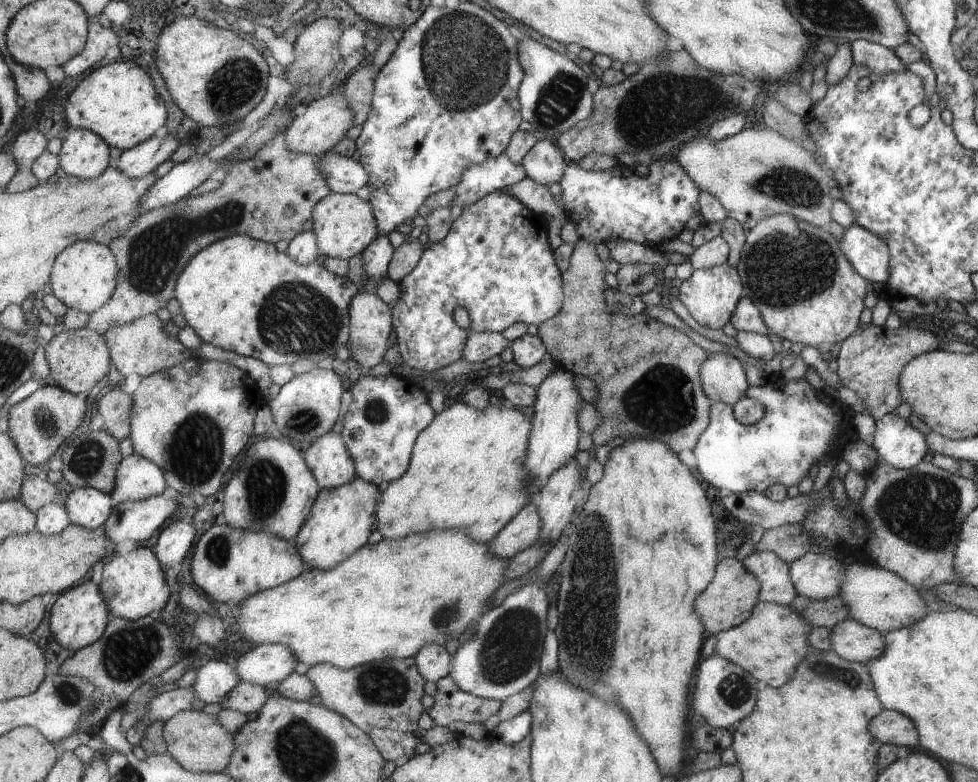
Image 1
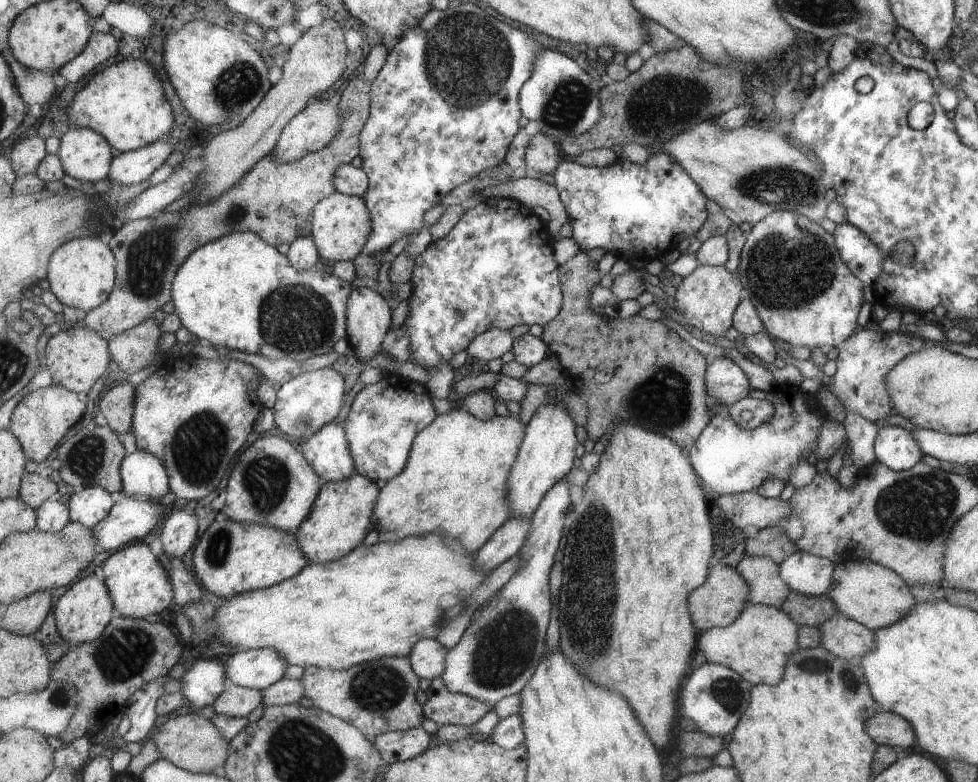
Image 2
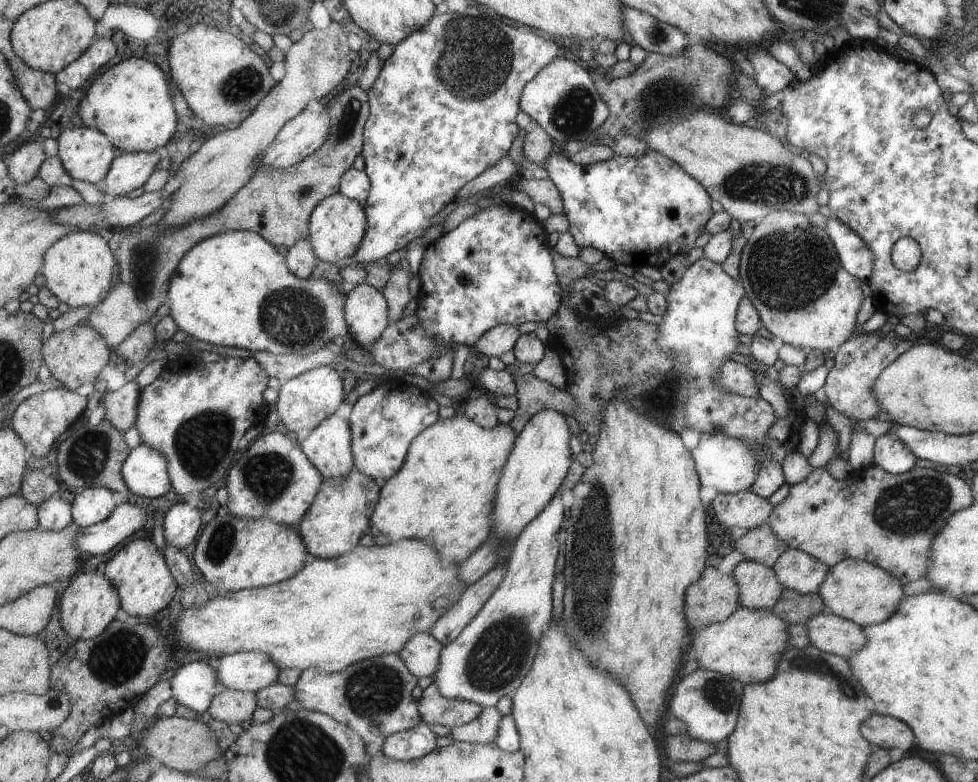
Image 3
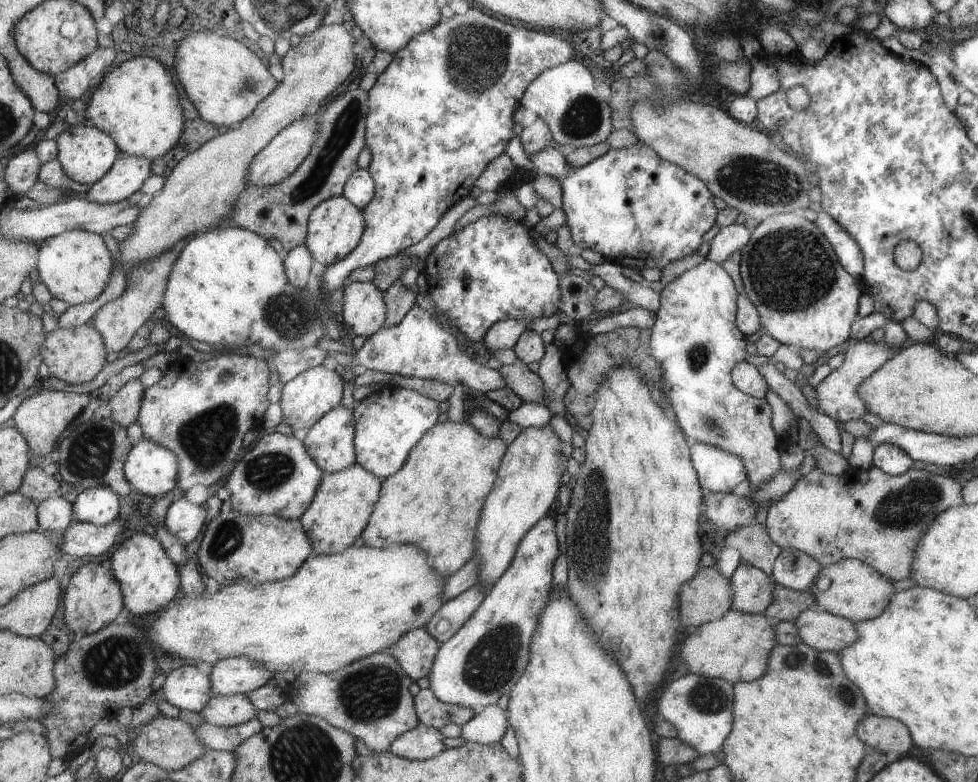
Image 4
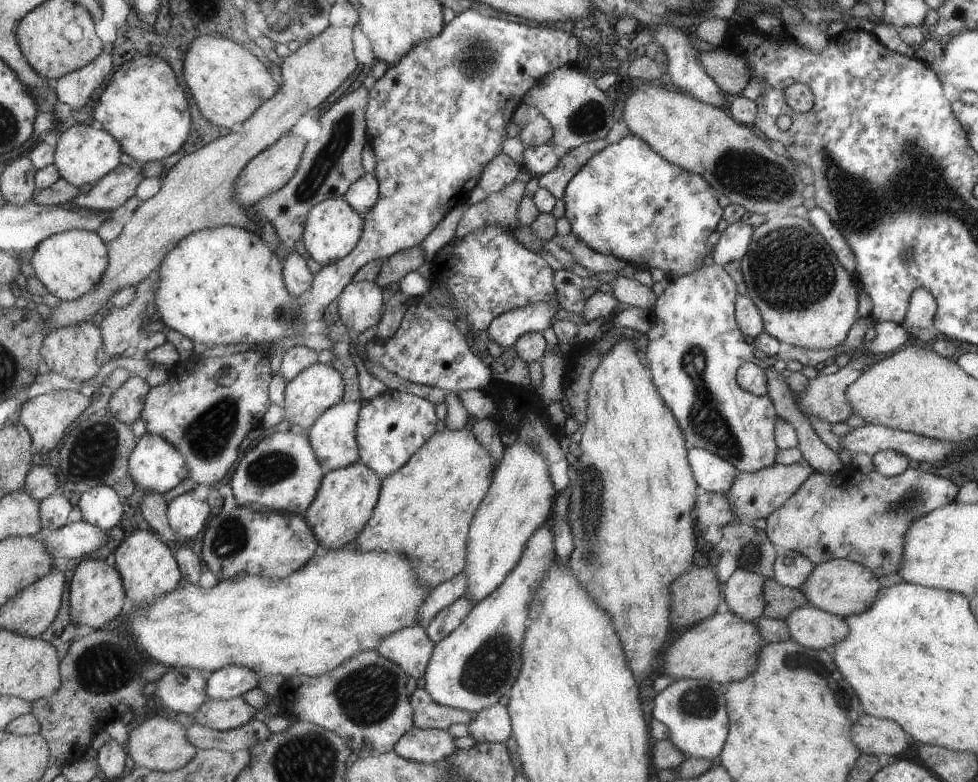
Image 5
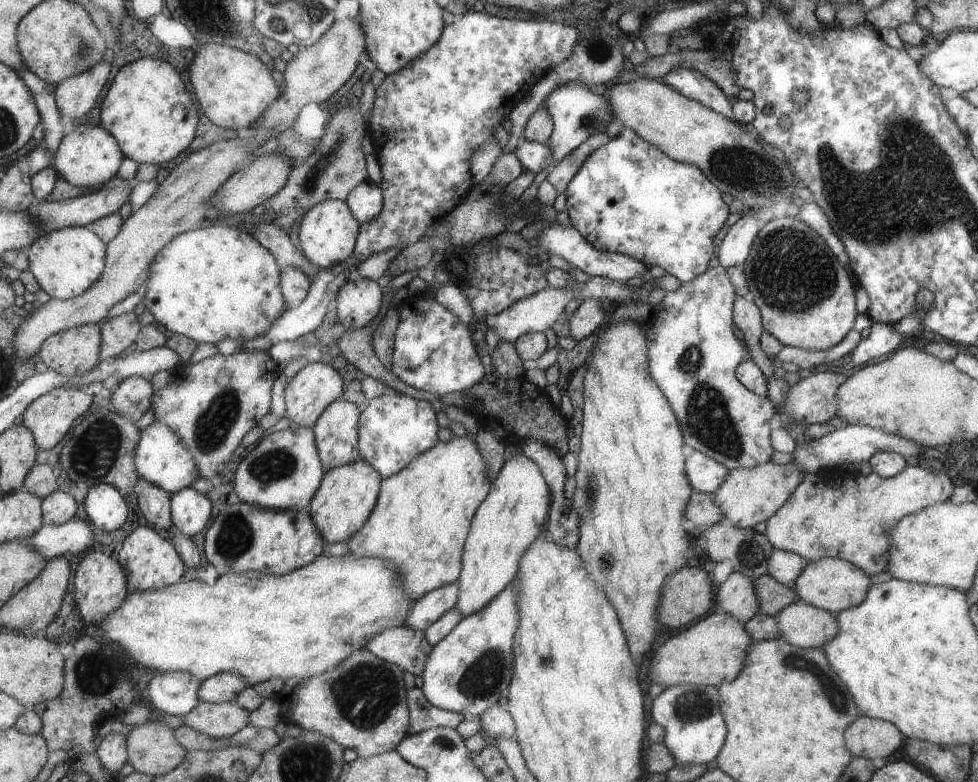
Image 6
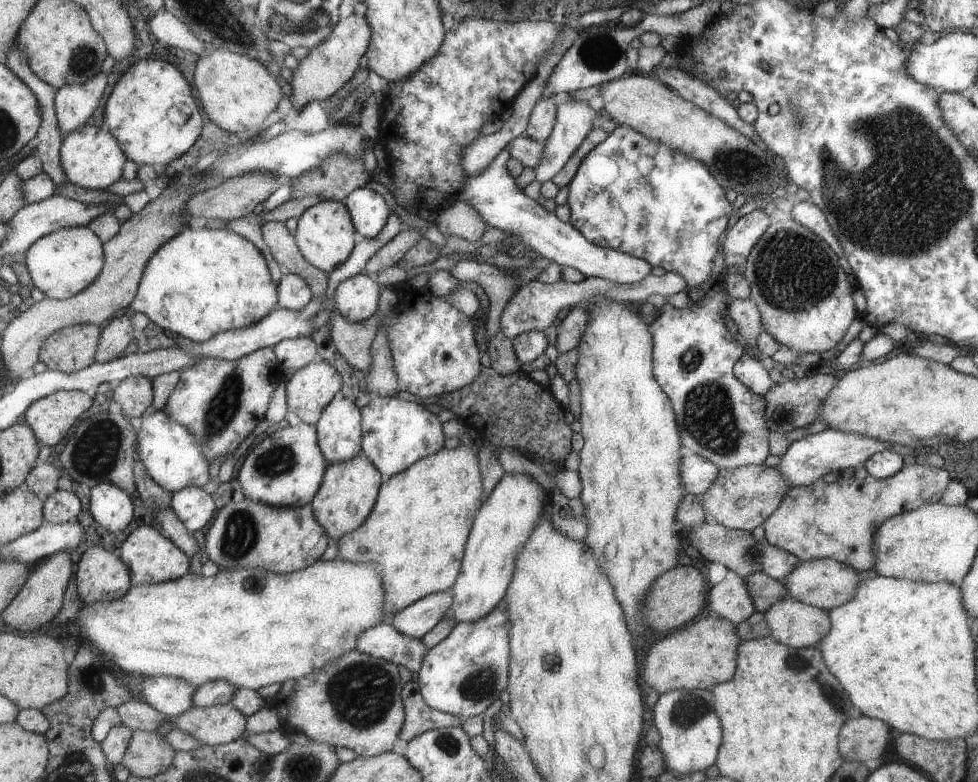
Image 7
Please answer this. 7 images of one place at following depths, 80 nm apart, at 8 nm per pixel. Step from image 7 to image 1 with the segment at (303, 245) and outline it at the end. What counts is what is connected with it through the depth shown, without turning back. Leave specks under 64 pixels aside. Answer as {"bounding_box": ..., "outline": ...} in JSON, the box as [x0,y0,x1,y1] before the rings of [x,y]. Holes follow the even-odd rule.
{"bounding_box":[313,193,380,259],"outline":[[[331,193],[314,210],[313,230],[323,256],[352,259],[361,255],[378,237],[380,230],[371,201],[363,200],[355,193]]]}

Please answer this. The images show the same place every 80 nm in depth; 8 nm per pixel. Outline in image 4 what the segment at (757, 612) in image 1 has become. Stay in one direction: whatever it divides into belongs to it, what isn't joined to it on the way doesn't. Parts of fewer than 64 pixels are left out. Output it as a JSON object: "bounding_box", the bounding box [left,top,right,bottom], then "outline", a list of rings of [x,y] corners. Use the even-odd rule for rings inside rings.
{"bounding_box":[681,610,777,685],"outline":[[[729,610],[720,619],[709,621],[697,627],[696,630],[687,636],[681,644],[681,664],[687,666],[686,673],[695,673],[723,679],[729,681],[732,685],[736,682],[754,681],[760,679],[766,674],[766,669],[769,664],[770,652],[777,644],[774,637],[774,621],[767,618],[762,613],[749,614],[739,612],[738,610]]]}

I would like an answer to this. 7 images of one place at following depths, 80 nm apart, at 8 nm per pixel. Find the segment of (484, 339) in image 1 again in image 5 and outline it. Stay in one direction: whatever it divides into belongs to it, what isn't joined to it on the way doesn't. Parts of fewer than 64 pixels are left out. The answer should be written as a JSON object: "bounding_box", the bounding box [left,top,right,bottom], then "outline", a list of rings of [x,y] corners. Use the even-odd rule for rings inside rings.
{"bounding_box":[486,296,559,349],"outline":[[[555,296],[549,303],[535,303],[504,312],[488,324],[486,333],[504,349],[511,347],[523,333],[542,332],[551,326],[551,317],[559,306],[559,300]]]}

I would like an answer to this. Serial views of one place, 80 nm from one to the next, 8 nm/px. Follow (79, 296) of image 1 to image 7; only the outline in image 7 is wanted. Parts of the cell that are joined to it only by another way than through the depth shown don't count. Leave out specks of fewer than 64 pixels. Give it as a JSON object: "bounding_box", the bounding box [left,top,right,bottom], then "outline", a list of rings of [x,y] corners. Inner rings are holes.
{"bounding_box":[25,226,105,300],"outline":[[[88,226],[66,227],[43,236],[25,254],[26,266],[33,278],[34,288],[39,289],[47,299],[65,300],[85,291],[101,275],[105,263],[104,242]]]}

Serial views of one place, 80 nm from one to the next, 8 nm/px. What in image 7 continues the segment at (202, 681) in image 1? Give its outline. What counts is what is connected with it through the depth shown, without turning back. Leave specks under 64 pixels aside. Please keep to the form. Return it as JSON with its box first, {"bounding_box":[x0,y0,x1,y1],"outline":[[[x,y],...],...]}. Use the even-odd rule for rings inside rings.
{"bounding_box":[141,677,197,717],"outline":[[[146,677],[141,684],[141,694],[149,703],[168,717],[178,717],[194,706],[197,685],[177,677]]]}

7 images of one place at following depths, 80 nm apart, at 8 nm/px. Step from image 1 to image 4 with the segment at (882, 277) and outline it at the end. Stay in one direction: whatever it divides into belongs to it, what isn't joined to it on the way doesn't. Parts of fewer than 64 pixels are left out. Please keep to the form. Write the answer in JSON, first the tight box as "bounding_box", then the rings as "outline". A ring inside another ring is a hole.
{"bounding_box":[814,211,864,278],"outline":[[[825,211],[817,213],[814,223],[833,242],[833,248],[836,249],[845,272],[848,272],[851,276],[861,278],[864,260],[860,246],[857,246],[857,243],[840,227],[840,224],[835,222]]]}

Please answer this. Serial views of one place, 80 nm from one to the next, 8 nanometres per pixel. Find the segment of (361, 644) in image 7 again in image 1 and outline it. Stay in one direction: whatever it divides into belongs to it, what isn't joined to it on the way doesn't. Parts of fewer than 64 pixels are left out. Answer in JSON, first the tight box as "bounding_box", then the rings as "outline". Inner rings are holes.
{"bounding_box":[412,645,450,683],"outline":[[[423,645],[412,659],[416,661],[416,667],[425,680],[436,683],[440,678],[450,674],[449,654],[439,645]]]}

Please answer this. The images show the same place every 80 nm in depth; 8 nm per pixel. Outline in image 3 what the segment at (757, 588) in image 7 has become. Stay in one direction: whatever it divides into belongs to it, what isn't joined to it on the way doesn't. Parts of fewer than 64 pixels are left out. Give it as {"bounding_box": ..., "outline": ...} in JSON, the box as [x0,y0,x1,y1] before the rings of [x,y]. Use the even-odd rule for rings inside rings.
{"bounding_box":[771,589,826,624],"outline":[[[784,589],[771,611],[775,616],[779,616],[784,623],[805,624],[812,616],[826,610],[817,592],[798,593],[791,589]]]}

